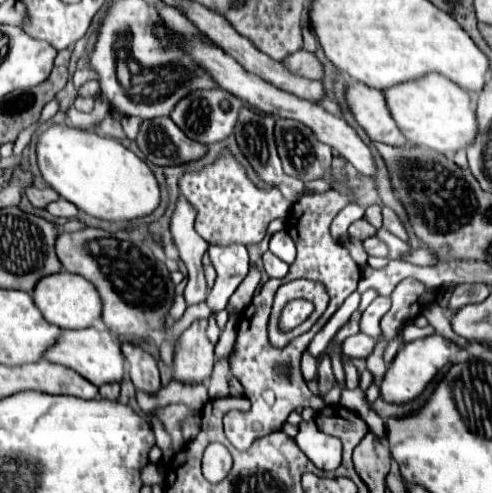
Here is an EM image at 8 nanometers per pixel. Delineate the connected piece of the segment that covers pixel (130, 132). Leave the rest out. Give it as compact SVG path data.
M123 116L121 118L121 124L123 124L123 130L127 134L129 140L135 140L137 134L139 134L139 126L141 126L141 118L129 118L129 116Z

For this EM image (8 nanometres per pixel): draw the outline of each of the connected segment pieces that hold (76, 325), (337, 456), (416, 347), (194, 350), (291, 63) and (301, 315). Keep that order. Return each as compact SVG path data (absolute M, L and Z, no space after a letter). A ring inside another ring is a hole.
M59 272L59 274L51 274L47 278L41 278L35 284L31 298L33 298L35 306L41 310L43 318L59 328L69 328L69 330L89 328L93 324L93 320L101 316L101 298L95 292L95 286L79 274Z
M315 420L301 422L295 442L305 456L321 470L335 470L341 464L341 442L335 436L319 432Z
M431 334L427 338L407 342L407 344L401 346L393 364L385 372L385 378L381 382L381 394L387 402L397 402L397 404L409 402L425 390L425 386L433 380L433 376L441 368L445 368L449 364L457 364L457 362L468 362L469 359L470 355L467 348L463 348L463 346L443 338L439 334Z
M195 320L181 334L181 348L175 352L173 378L179 382L203 382L213 372L213 344L207 334L207 320Z
M299 50L287 58L283 58L283 66L295 74L295 76L303 76L303 78L313 78L313 80L321 80L323 76L323 68L321 62L317 60L315 54Z
M293 300L285 306L285 310L281 312L281 330L287 332L291 328L295 328L297 324L301 324L303 320L309 318L309 314L313 312L313 304L307 300Z

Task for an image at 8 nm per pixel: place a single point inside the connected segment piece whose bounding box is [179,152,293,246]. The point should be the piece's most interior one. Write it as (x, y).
(230, 209)

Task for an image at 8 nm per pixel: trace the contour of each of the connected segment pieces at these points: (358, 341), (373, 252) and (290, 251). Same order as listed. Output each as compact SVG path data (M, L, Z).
M359 332L351 338L347 338L341 346L341 352L347 356L347 358L367 358L371 354L371 350L375 348L375 338Z
M377 236L365 238L365 240L363 240L363 248L365 248L365 252L367 252L369 256L381 256L381 258L387 258L387 254L389 254L387 246L385 246Z
M285 230L271 236L269 250L287 264L295 262L295 243Z

